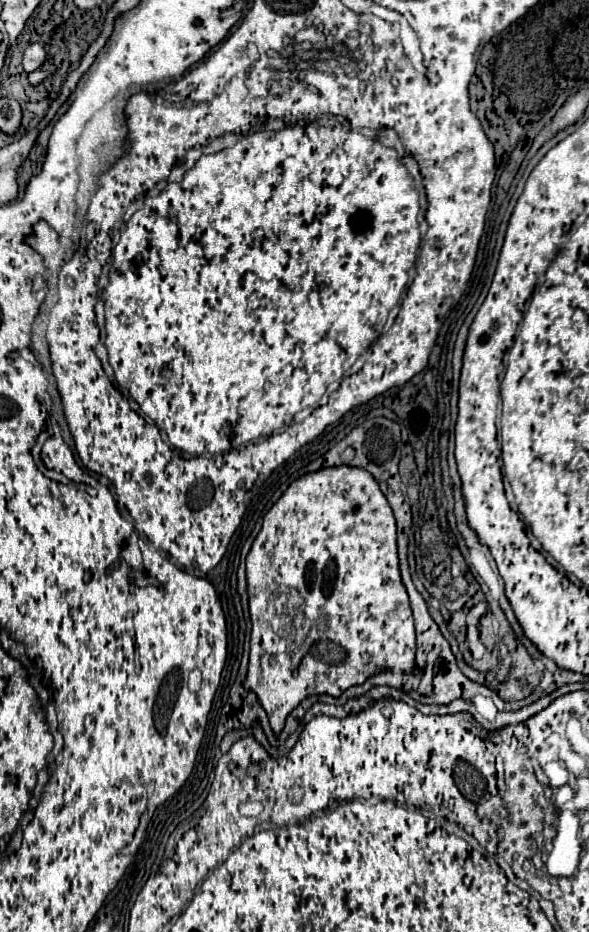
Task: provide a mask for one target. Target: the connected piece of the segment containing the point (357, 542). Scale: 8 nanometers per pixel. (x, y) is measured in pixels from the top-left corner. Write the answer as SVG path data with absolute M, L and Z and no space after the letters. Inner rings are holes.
M325 468L313 474L305 474L299 480L295 480L287 492L275 502L275 506L265 514L263 528L257 534L249 554L247 554L247 594L249 594L249 610L251 610L251 654L249 654L249 670L245 688L253 690L259 696L261 706L265 708L271 728L275 734L283 730L287 714L307 696L311 694L331 694L339 696L343 690L347 690L353 684L363 684L371 674L377 674L383 668L389 668L393 672L413 672L415 668L415 626L411 620L411 606L409 596L403 588L401 576L399 576L399 560L397 560L397 534L395 534L395 518L389 508L387 498L379 490L379 484L375 484L373 476L369 472L363 472L363 468ZM337 650L343 650L343 654L337 654Z

